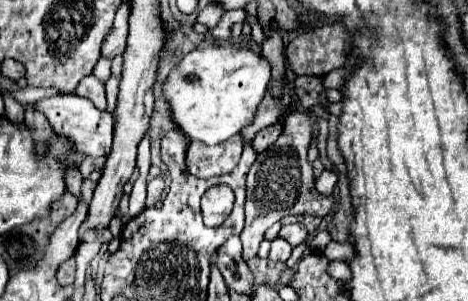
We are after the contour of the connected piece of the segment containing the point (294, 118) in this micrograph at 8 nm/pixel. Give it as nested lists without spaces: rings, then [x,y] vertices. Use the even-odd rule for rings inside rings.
[[[294,111],[288,115],[284,131],[276,139],[276,143],[272,143],[266,151],[258,153],[254,165],[250,167],[248,181],[246,181],[246,189],[248,189],[246,221],[244,221],[244,229],[240,233],[244,261],[250,261],[256,257],[266,229],[272,227],[282,217],[298,215],[298,213],[326,217],[330,213],[330,209],[334,207],[332,197],[324,197],[314,189],[314,173],[312,173],[312,165],[308,163],[308,157],[306,157],[310,139],[312,139],[312,121],[310,121],[308,113]],[[256,189],[264,199],[258,201],[254,197]]]

